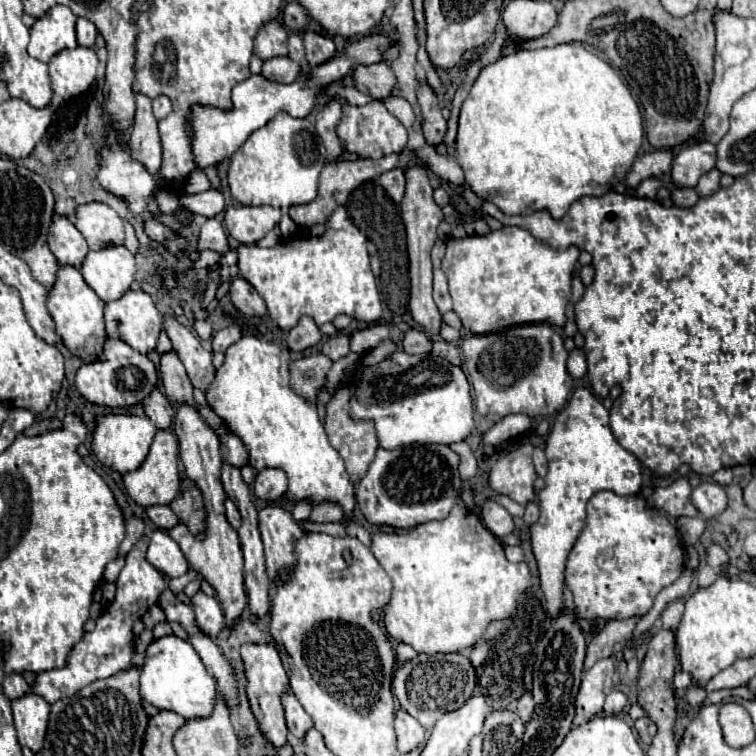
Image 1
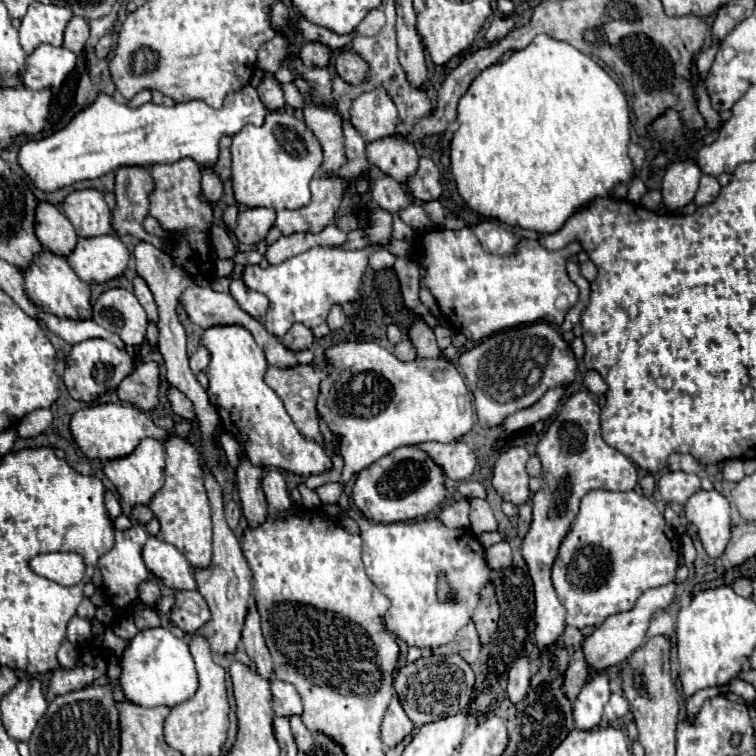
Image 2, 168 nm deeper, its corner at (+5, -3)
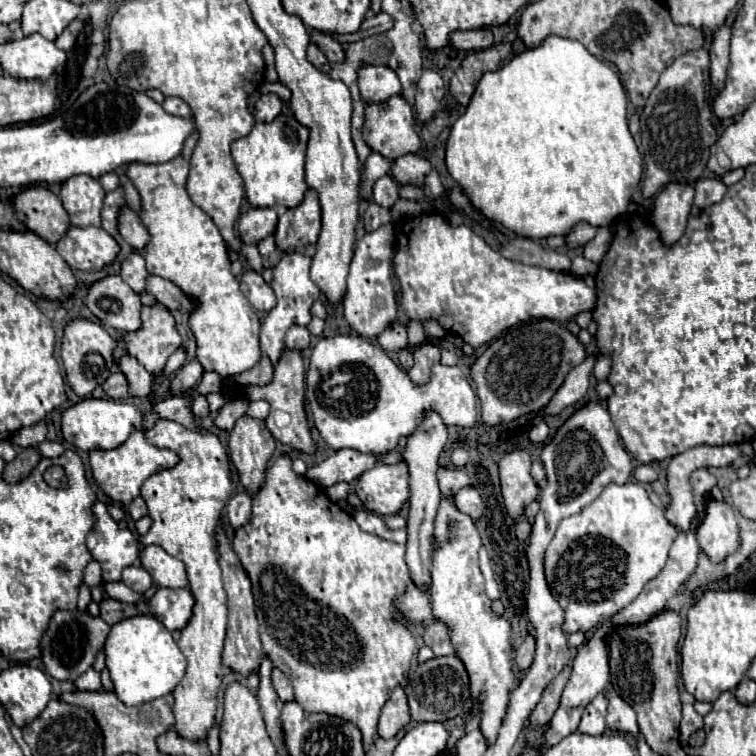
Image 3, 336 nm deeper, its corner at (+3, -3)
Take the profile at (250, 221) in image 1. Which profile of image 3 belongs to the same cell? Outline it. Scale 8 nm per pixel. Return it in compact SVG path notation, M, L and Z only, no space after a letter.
M250 208L238 220L238 232L244 244L258 244L276 232L278 214L274 208Z

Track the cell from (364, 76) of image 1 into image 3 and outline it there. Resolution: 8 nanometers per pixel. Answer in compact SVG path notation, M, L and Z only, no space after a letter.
M312 30L312 32L310 32L310 42L314 42L314 44L328 56L328 60L330 60L332 64L344 60L344 50L342 50L342 46L340 46L330 34Z

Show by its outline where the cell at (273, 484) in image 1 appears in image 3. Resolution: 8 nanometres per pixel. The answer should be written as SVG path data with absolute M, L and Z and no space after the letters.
M280 454L268 466L264 484L260 486L260 490L252 498L252 520L246 526L236 530L232 548L234 548L236 556L240 558L248 578L252 580L252 594L254 594L254 600L256 600L256 616L258 616L258 622L260 622L260 640L262 640L262 646L264 646L264 654L270 658L270 662L276 668L286 672L286 676L290 678L292 688L294 688L294 700L306 712L326 712L330 716L338 716L338 718L346 718L346 720L354 722L362 730L364 744L368 748L372 744L372 736L376 734L380 710L386 704L386 700L390 698L390 692L404 680L404 674L410 670L410 662L412 662L414 652L416 652L414 636L408 630L408 626L396 618L396 606L394 606L394 600L402 592L406 592L406 588L410 584L408 566L404 562L406 546L360 530L360 526L356 524L352 514L348 514L336 502L332 502L326 496L326 492L320 486L316 486L312 480L298 476L292 470L292 458L286 456L286 454Z

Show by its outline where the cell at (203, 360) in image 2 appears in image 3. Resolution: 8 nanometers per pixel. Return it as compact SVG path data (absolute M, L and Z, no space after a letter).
M186 362L180 370L178 370L178 374L174 376L174 380L170 382L170 392L172 394L176 394L176 392L186 392L186 390L190 390L190 388L194 388L196 384L198 384L198 380L200 380L200 376L204 374L204 370L202 370L202 366L200 366L200 362Z

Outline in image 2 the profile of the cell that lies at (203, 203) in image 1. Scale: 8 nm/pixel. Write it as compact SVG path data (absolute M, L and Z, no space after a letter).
M250 84L228 94L220 110L210 108L202 100L174 106L148 102L140 108L130 108L128 104L118 104L112 96L100 94L96 102L76 114L66 128L42 140L26 142L18 152L18 162L40 190L54 192L80 180L100 178L120 166L154 166L192 158L202 168L202 196L210 208L216 208L224 196L224 184L214 170L220 156L220 138L234 136L246 124L260 126L270 114L272 110Z

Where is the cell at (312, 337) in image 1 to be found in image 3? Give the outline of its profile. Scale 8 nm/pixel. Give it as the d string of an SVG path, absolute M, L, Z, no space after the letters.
M292 326L286 332L286 340L284 340L288 350L306 350L310 346L310 332L306 326Z

